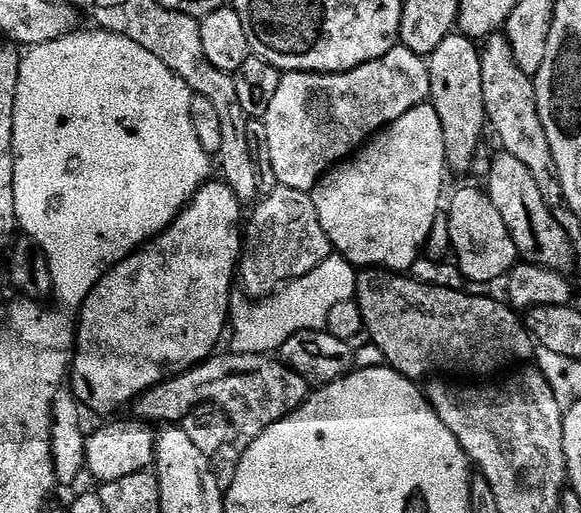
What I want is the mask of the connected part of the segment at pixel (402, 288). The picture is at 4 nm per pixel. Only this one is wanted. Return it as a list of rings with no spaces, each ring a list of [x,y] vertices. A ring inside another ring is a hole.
[[[370,267],[358,273],[356,288],[362,327],[369,344],[378,347],[383,352],[385,364],[402,377],[418,383],[421,377],[450,375],[446,373],[494,373],[509,361],[526,363],[535,356],[534,338],[527,331],[523,318],[505,300],[474,297],[469,291],[462,290],[461,293],[446,285],[425,285],[410,276],[414,275],[399,275],[394,271]]]

